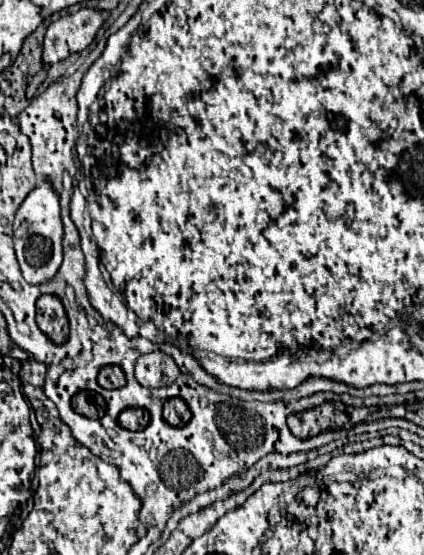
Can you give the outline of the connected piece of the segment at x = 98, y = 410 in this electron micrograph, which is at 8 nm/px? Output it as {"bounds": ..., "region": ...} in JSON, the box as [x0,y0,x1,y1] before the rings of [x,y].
{"bounds":[72,391,106,419],"region":[[[82,391],[72,399],[72,407],[76,413],[88,419],[100,419],[106,413],[106,401],[94,391]]]}

